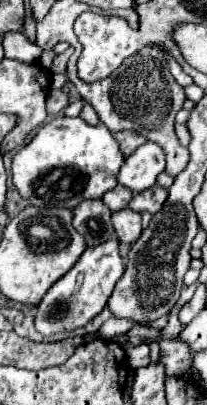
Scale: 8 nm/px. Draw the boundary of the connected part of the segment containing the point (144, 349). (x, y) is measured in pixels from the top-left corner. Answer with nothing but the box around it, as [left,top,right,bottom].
[124,342,150,369]

